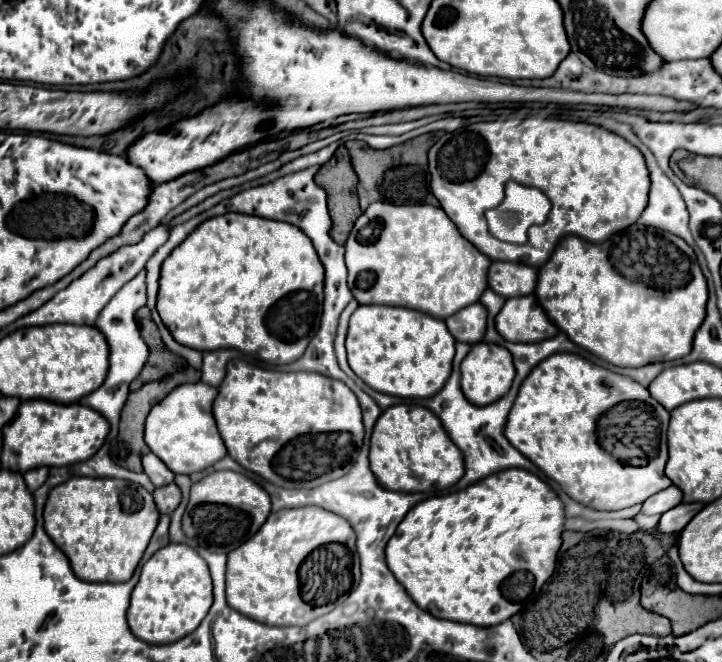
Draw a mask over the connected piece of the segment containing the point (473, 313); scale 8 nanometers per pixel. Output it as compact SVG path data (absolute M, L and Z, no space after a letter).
M480 303L468 305L446 319L450 333L456 341L462 343L478 343L486 333L486 309Z

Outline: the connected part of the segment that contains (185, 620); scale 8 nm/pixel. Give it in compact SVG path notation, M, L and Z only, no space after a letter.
M168 543L142 567L128 607L128 625L146 643L172 643L192 633L206 617L210 605L212 577L206 561L186 543Z

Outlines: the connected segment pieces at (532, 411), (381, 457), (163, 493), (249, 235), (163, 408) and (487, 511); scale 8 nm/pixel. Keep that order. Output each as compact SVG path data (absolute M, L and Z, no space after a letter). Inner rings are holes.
M554 353L540 361L522 381L504 433L522 455L534 461L546 477L556 481L574 501L600 511L624 509L644 503L646 497L666 489L672 481L664 475L666 453L658 453L644 467L632 467L622 465L598 445L596 421L620 401L650 403L652 419L670 417L670 413L652 399L650 391L634 379L606 371L574 353Z
M392 405L382 411L374 425L370 469L378 483L390 491L434 493L452 487L464 475L464 457L430 409L422 405Z
M170 483L170 485L154 489L154 501L156 501L160 513L172 513L180 505L182 493L176 483Z
M226 213L204 221L162 263L158 313L172 337L192 349L232 347L272 365L296 361L320 325L324 267L302 229L254 215Z
M202 381L186 383L176 387L152 407L146 419L144 441L174 473L190 475L194 471L202 471L226 455L226 445L212 417L212 401L216 399L216 393L218 391L214 387L204 385Z
M504 469L504 471L498 471L494 475L488 475L488 477L480 479L480 481L476 481L476 483L468 485L466 489L460 489L460 491L454 491L454 493L446 493L446 495L428 497L428 499L420 501L418 505L414 505L408 511L408 515L402 519L402 523L396 529L396 533L392 535L392 539L386 545L386 563L388 563L388 569L394 573L394 577L404 585L408 595L416 601L416 605L422 607L424 611L428 611L430 615L440 617L440 619L460 621L460 623L472 623L472 625L478 625L478 627L498 625L498 623L510 619L514 613L518 613L522 609L524 601L530 599L532 595L537 596L541 591L542 585L552 577L552 573L556 569L556 555L558 555L558 549L562 545L562 537L560 537L562 531L564 531L564 503L554 493L554 489L546 481L542 481L540 477L536 477L530 471L524 471L524 469ZM518 551L522 553L524 559L516 559ZM518 573L530 573L532 581L530 583L518 581L516 579Z

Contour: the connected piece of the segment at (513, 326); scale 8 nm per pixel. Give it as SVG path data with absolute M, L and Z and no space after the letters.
M534 295L506 299L502 311L496 317L496 329L506 341L544 341L544 337L554 337L558 333L556 325L548 319Z

